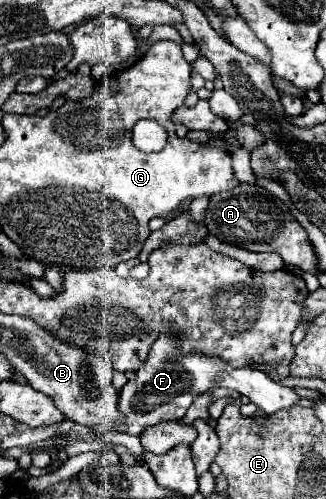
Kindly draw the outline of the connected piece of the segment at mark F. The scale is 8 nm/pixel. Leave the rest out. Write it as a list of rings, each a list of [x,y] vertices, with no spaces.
[[[161,333],[151,345],[145,363],[135,371],[135,375],[127,381],[127,385],[121,391],[119,411],[123,411],[123,417],[125,417],[123,433],[139,435],[145,427],[155,425],[159,421],[181,419],[197,395],[215,387],[239,391],[243,397],[247,397],[267,415],[279,409],[293,407],[299,399],[293,389],[279,385],[277,381],[269,379],[263,371],[257,371],[251,367],[233,369],[225,365],[219,357],[209,357],[203,353],[183,353],[173,333]]]

